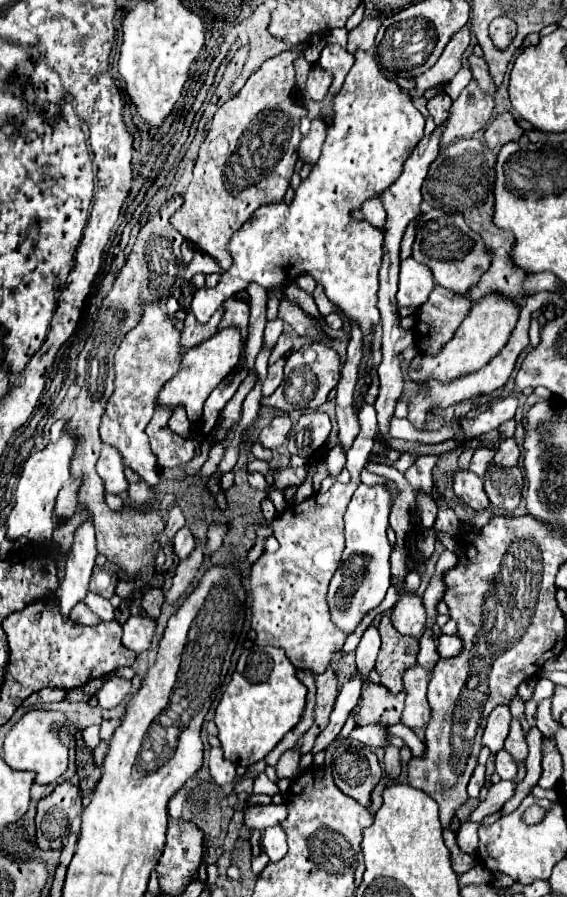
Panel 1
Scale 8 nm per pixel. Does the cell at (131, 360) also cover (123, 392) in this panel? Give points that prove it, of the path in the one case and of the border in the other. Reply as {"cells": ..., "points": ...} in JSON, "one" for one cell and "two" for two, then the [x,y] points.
{"cells":"one","points":[[122,376]]}

